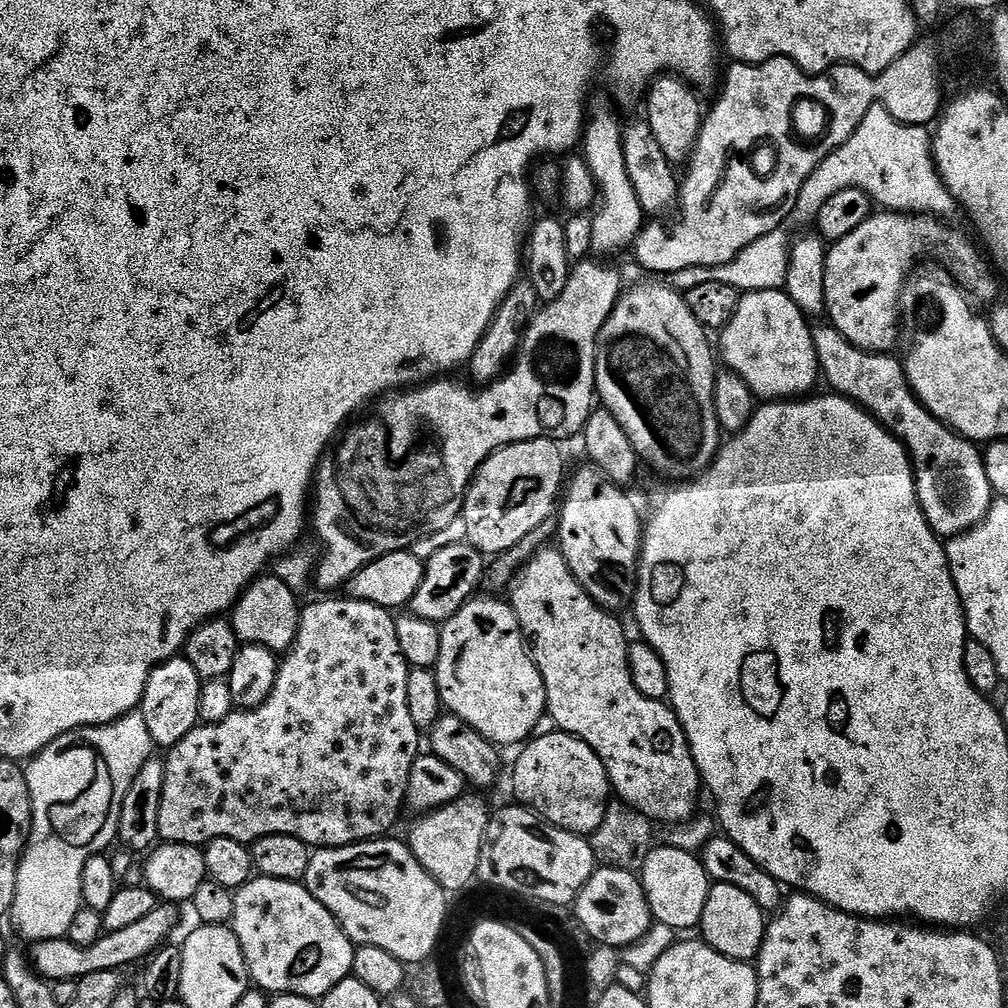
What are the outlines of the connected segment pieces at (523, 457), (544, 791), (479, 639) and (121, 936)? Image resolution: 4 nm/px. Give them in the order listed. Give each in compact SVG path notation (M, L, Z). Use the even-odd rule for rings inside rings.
M545 438L542 440L523 440L517 444L507 444L504 448L500 448L495 452L493 456L488 457L487 460L481 464L480 468L476 472L476 476L472 479L472 485L468 488L468 494L462 501L462 520L466 524L467 543L473 544L480 552L483 552L485 557L495 558L500 555L501 552L509 552L519 540L522 539L526 534L530 534L535 528L539 528L541 524L545 524L549 521L548 515L553 512L557 507L556 495L561 495L562 485L565 483L564 480L564 456L560 453L560 448L555 439Z
M559 730L551 731L545 736L537 735L529 739L519 749L520 757L517 758L516 765L512 768L512 788L516 791L517 798L520 799L517 801L523 807L531 808L547 823L554 824L557 828L565 828L568 832L577 834L596 832L598 826L602 826L602 818L610 803L610 785L604 763L600 761L596 751L577 736L570 736L567 732Z
M480 599L469 600L458 610L456 616L444 621L440 629L442 654L434 669L440 691L440 703L451 715L462 718L471 728L478 730L478 734L486 737L491 744L520 746L537 731L535 728L539 726L540 719L545 719L548 699L544 679L532 658L511 603Z
M172 902L157 903L150 914L138 922L125 926L123 930L105 931L98 942L83 948L74 946L67 938L59 940L37 940L31 945L30 963L36 972L49 982L59 980L78 981L86 974L124 970L127 964L145 961L157 948L163 947L164 940L176 928L176 908Z

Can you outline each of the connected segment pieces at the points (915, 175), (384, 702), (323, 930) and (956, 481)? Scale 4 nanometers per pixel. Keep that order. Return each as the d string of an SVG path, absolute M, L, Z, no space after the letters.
M879 102L862 118L858 130L850 134L848 141L829 152L825 160L806 178L802 190L796 196L794 216L796 212L798 219L811 221L820 213L820 207L834 198L834 194L838 194L838 190L851 188L867 193L884 210L905 214L931 214L937 218L948 218L944 216L952 216L958 212L956 200L948 193L948 187L940 178L934 159L934 140L929 129L918 124L898 122L892 117L890 110L883 108Z
M343 598L344 600L320 600L317 604L312 604L309 608L305 607L300 613L300 625L296 631L296 640L288 649L286 655L279 661L279 672L277 674L276 685L273 692L261 705L257 708L249 708L247 710L234 710L222 722L217 724L200 724L194 727L185 737L171 748L167 749L166 759L164 760L164 781L162 782L162 794L160 795L160 805L158 806L158 814L156 815L155 831L160 831L160 840L169 844L194 844L203 846L208 844L214 838L234 838L238 842L251 845L252 841L260 840L263 836L270 834L290 834L294 838L298 838L302 842L306 842L313 849L321 848L344 848L348 844L361 844L364 840L374 840L383 837L392 827L395 826L395 820L400 816L400 808L405 807L406 801L404 792L408 788L408 775L412 769L412 763L415 762L417 756L421 755L420 736L421 729L416 727L412 711L410 710L410 702L406 698L406 682L408 681L408 673L410 665L406 662L406 658L402 654L402 646L398 646L398 630L396 629L396 616L391 611L382 606L378 606L369 600L353 600L351 598Z
M257 875L243 884L235 893L236 909L230 924L236 933L244 961L248 964L248 975L257 989L268 994L289 992L309 996L319 1001L338 982L352 976L352 963L356 948L352 940L340 929L340 924L308 893L303 883L295 880L275 880L269 876Z
M820 323L824 324L812 328L812 337L823 379L828 379L832 387L829 389L835 395L845 396L860 405L903 444L912 461L920 509L936 535L941 538L961 536L974 525L981 524L994 499L981 449L960 433L953 432L921 404L904 375L903 363L897 357L895 360L895 355L862 350L849 342L831 323Z

